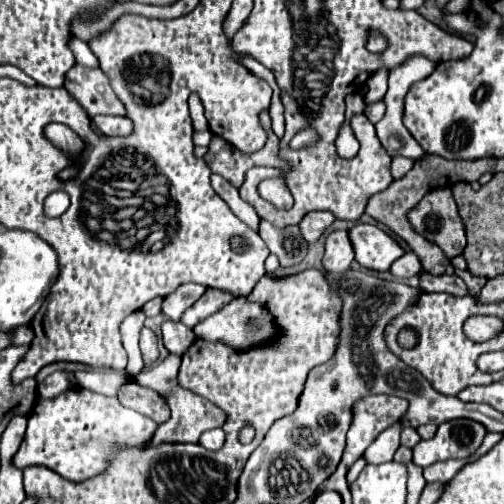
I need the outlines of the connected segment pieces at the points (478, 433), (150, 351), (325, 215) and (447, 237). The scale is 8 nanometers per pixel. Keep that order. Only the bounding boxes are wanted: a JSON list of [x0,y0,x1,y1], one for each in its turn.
[[412,420,486,468],[140,328,158,364],[300,212,336,242],[408,188,466,258]]

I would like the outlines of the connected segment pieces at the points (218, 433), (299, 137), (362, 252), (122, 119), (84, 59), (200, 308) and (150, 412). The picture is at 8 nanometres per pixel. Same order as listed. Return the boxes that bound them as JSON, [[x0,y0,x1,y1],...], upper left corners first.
[[200,428,224,450],[290,128,320,150],[350,224,404,272],[92,116,134,136],[68,36,98,66],[182,288,234,328],[118,382,170,424]]

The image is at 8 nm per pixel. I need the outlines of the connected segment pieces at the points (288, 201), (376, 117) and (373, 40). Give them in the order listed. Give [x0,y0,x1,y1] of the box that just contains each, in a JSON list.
[[258,175,294,209],[364,100,386,124],[366,32,388,54]]

